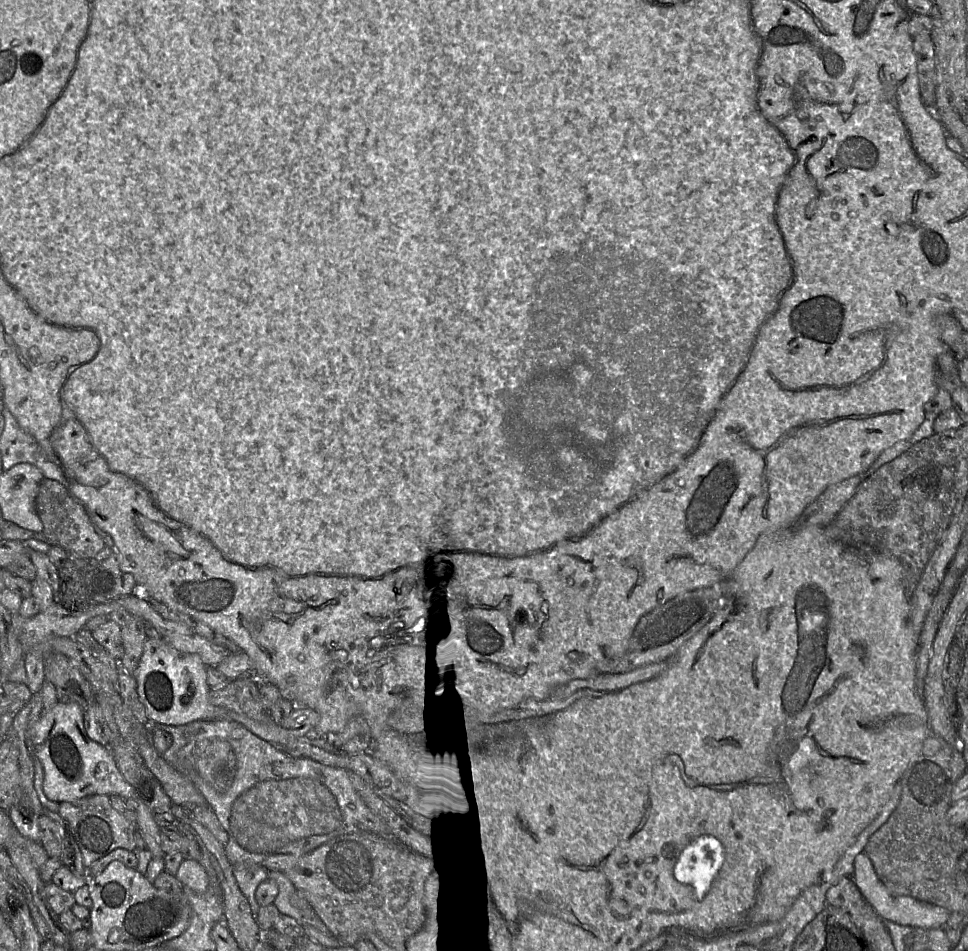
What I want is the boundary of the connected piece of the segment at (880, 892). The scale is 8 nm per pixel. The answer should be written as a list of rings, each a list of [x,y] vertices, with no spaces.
[[[865,851],[855,857],[855,870],[852,876],[856,886],[865,900],[873,907],[875,912],[883,919],[900,925],[919,927],[923,929],[943,928],[950,917],[948,909],[916,899],[906,895],[891,893],[876,873],[874,865]]]

